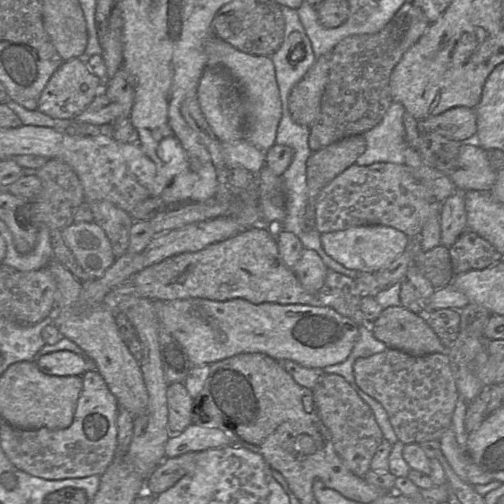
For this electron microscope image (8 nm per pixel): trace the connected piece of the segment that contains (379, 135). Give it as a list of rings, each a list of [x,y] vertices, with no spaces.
[[[392,101],[383,119],[363,133],[366,150],[355,164],[368,166],[377,162],[405,163],[407,147],[406,131],[403,124],[405,109],[402,104]]]

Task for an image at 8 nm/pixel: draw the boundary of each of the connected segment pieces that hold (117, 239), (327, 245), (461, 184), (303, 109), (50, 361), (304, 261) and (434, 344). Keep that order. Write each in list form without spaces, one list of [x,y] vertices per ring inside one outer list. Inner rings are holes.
[[[89,201],[88,203],[93,213],[93,221],[105,232],[116,259],[125,255],[134,220],[129,213],[109,201]]]
[[[384,225],[355,226],[320,236],[322,248],[330,257],[350,270],[366,273],[389,265],[406,250],[409,241],[410,238],[403,232]]]
[[[462,142],[457,167],[448,177],[460,191],[490,192],[496,175],[497,171],[491,167],[485,149],[478,144]]]
[[[331,53],[316,58],[304,77],[292,88],[288,108],[297,124],[310,127],[319,116],[330,65]]]
[[[56,351],[42,355],[36,364],[39,370],[47,375],[82,377],[87,371],[84,359],[70,351]]]
[[[310,249],[302,251],[294,268],[300,284],[309,293],[317,293],[322,288],[328,270],[318,253]]]
[[[402,305],[384,308],[370,327],[375,338],[390,349],[413,356],[446,352],[445,346],[428,325],[425,314],[415,314]]]

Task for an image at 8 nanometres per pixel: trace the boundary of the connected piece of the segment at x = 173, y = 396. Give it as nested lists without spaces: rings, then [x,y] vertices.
[[[170,383],[166,391],[168,423],[171,435],[178,435],[192,423],[193,398],[184,383]]]

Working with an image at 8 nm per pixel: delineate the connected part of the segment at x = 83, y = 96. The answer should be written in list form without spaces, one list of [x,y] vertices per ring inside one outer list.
[[[72,58],[63,61],[41,92],[38,110],[58,121],[70,121],[91,103],[102,88],[102,81],[82,59]]]

